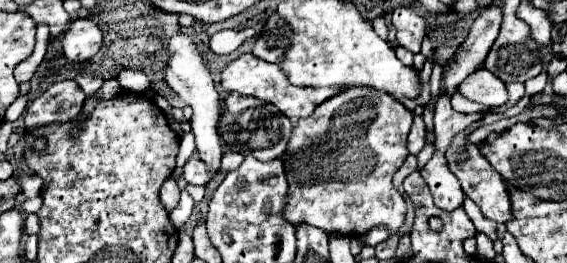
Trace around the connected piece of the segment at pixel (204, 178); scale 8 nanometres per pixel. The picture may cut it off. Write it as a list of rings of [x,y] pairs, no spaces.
[[[191,158],[185,166],[183,166],[183,176],[189,184],[201,184],[205,186],[211,178],[215,178],[215,174],[211,174],[209,166],[197,158]]]

